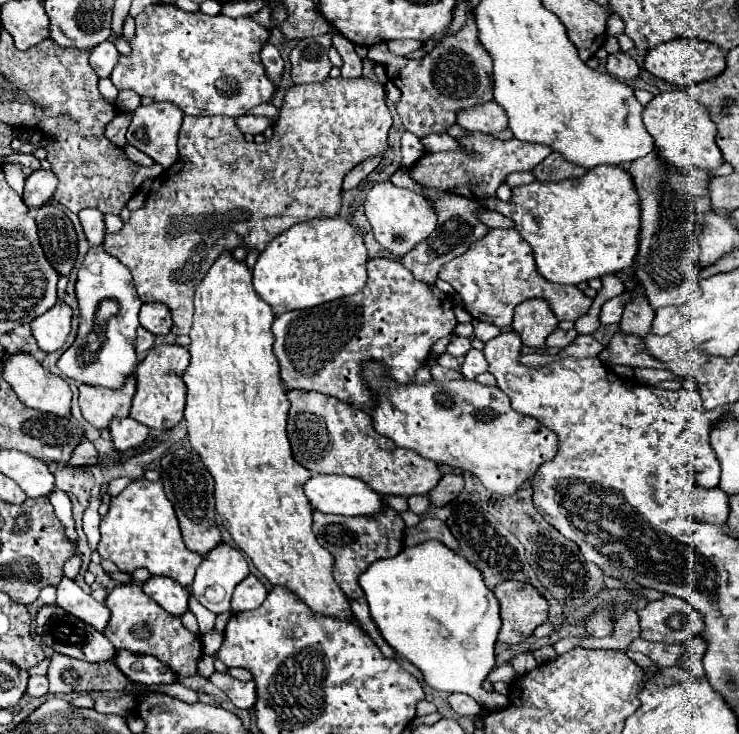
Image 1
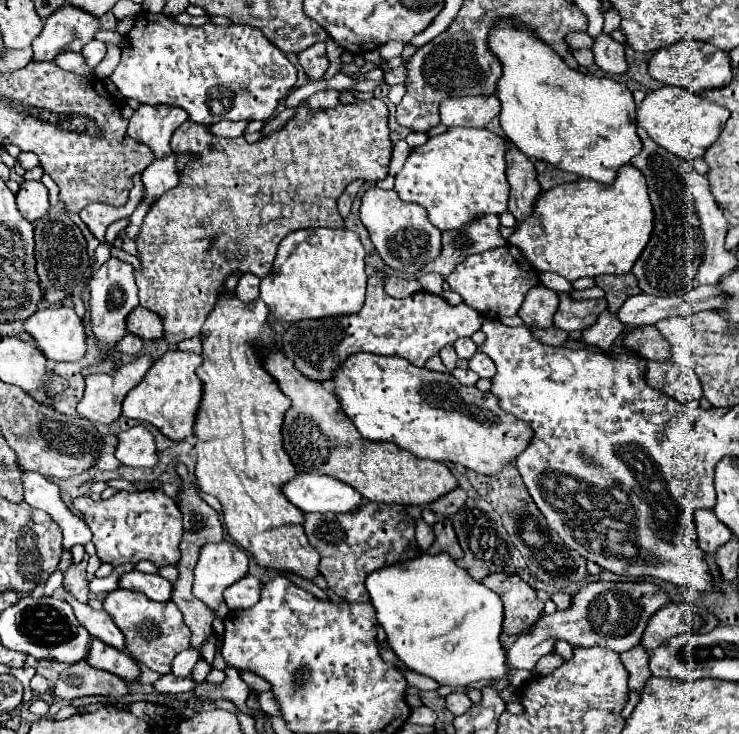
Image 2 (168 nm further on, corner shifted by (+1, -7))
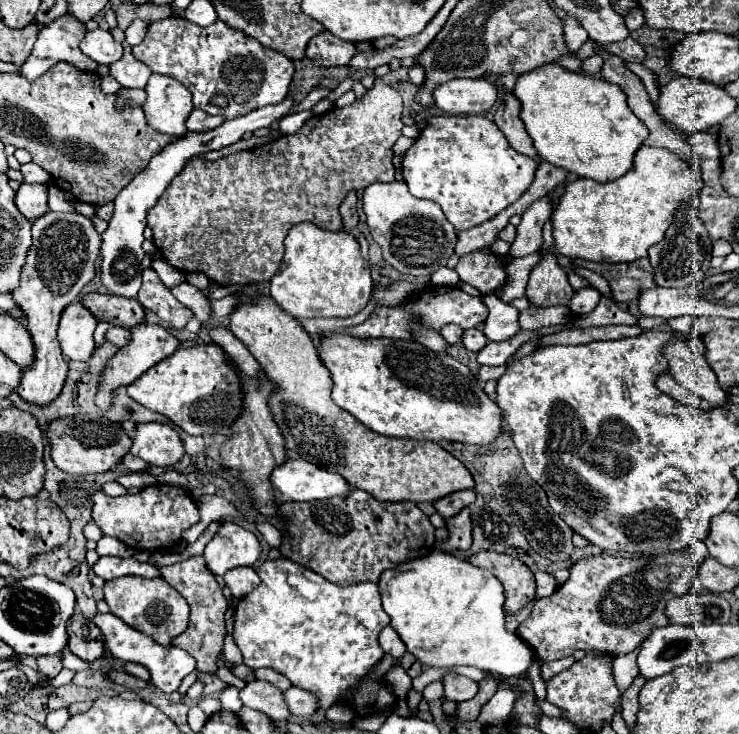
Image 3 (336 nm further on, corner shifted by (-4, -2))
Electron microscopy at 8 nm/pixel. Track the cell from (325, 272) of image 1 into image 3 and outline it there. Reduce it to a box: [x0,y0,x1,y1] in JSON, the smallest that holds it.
[270,224,374,320]

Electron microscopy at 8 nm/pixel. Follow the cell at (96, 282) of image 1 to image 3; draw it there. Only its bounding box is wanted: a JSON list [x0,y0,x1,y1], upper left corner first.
[100,96,294,298]

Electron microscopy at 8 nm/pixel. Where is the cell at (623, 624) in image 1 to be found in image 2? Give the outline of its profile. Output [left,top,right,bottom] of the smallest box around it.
[621,645,651,691]

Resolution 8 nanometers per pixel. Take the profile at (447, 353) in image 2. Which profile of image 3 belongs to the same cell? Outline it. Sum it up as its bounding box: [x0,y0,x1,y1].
[440,324,464,344]

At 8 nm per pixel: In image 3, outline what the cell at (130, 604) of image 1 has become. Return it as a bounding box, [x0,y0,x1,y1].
[104,576,188,646]

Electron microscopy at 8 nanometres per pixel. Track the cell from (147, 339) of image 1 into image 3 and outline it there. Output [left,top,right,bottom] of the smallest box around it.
[106,326,130,346]

